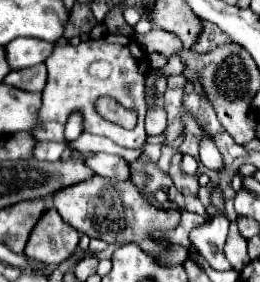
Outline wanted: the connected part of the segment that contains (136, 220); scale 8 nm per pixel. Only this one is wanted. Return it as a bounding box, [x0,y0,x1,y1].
[52,176,189,265]

